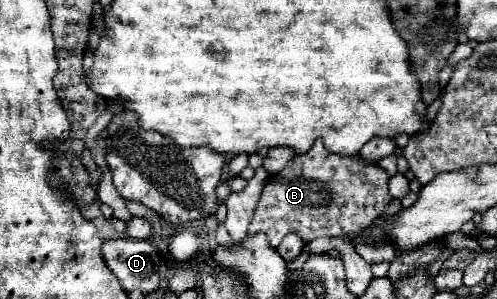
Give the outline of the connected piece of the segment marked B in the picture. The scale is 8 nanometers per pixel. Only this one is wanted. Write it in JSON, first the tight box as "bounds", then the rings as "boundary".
{"bounds":[247,141,391,247],"boundary":[[[315,141],[307,153],[293,157],[283,173],[269,175],[247,233],[267,233],[273,247],[287,233],[297,233],[305,243],[317,237],[357,237],[385,213],[391,201],[387,183],[385,169],[331,153],[323,141]]]}

